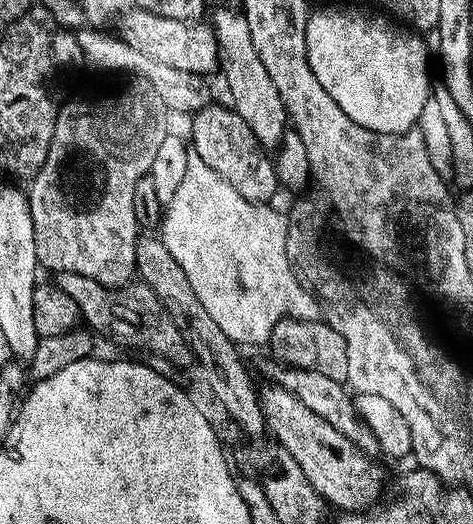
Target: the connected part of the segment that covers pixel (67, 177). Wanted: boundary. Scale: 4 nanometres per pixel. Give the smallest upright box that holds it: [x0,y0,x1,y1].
[27,80,170,288]

